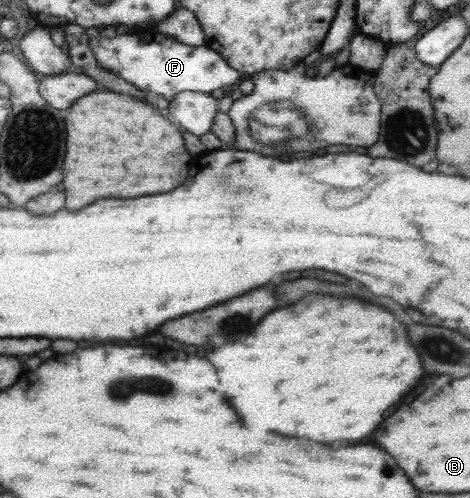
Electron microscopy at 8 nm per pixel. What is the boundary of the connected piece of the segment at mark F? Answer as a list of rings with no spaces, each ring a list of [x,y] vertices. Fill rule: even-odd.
[[[118,34],[114,37],[95,37],[84,39],[84,46],[90,49],[97,65],[129,82],[137,90],[149,90],[170,101],[178,92],[191,91],[210,93],[217,88],[230,86],[237,82],[240,72],[228,65],[214,49],[206,46],[194,47],[181,44],[161,34],[155,35],[151,42],[140,41],[140,36]]]

